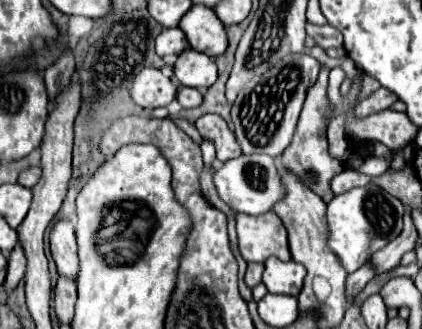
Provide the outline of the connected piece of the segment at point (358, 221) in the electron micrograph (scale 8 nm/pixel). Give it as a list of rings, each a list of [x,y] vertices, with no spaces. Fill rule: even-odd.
[[[376,185],[354,187],[342,195],[336,195],[328,203],[328,227],[330,227],[330,249],[340,257],[348,273],[360,269],[370,261],[372,253],[388,245],[402,231],[404,205]]]

